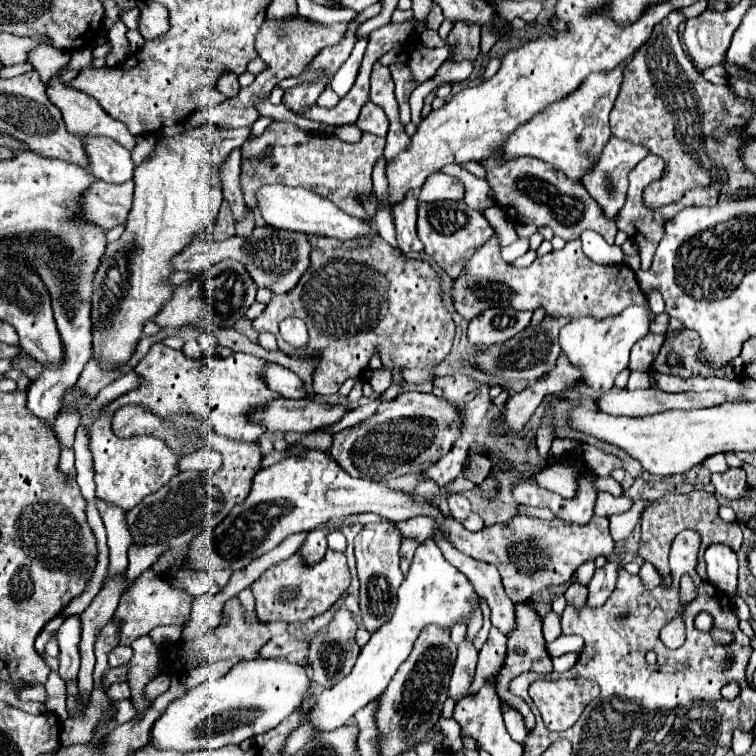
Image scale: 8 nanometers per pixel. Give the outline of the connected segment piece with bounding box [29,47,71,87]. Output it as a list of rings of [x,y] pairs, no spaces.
[[[37,47],[29,55],[29,63],[39,71],[41,81],[45,87],[49,87],[49,81],[65,67],[69,65],[71,53],[55,49],[55,47]]]

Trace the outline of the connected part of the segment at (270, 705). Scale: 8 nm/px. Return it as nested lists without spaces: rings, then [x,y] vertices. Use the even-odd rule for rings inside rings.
[[[253,659],[237,663],[221,679],[209,679],[175,699],[151,727],[151,745],[167,751],[199,751],[239,745],[241,741],[275,729],[287,719],[309,689],[307,665],[287,659]]]

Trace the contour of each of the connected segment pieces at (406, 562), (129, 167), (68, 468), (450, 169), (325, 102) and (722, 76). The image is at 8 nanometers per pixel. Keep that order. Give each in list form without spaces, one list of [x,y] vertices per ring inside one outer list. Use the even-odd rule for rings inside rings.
[[[403,541],[401,549],[399,549],[399,555],[401,555],[401,571],[405,575],[409,571],[409,565],[411,565],[411,559],[413,559],[415,549],[417,549],[417,543],[413,543],[413,541]]]
[[[83,139],[85,151],[91,159],[91,175],[107,183],[125,183],[133,179],[135,165],[131,153],[111,139]]]
[[[61,447],[61,455],[59,455],[59,471],[67,477],[67,479],[75,479],[75,457],[73,457],[73,449],[69,447]]]
[[[447,165],[441,171],[463,181],[463,185],[465,185],[465,203],[471,209],[477,209],[477,211],[483,213],[487,207],[497,205],[495,195],[493,195],[493,191],[491,191],[491,187],[489,187],[489,183],[485,179],[477,179],[475,175],[471,175],[469,171],[465,171],[459,165]]]
[[[327,85],[327,91],[323,91],[319,105],[325,107],[325,109],[331,109],[331,107],[335,107],[337,103],[339,103],[339,95],[331,89],[331,85]]]
[[[722,64],[706,69],[702,75],[707,81],[715,84],[726,84],[728,82],[727,71]]]

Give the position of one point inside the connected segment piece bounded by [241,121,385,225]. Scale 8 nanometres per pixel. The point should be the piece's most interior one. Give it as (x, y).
(285, 154)

